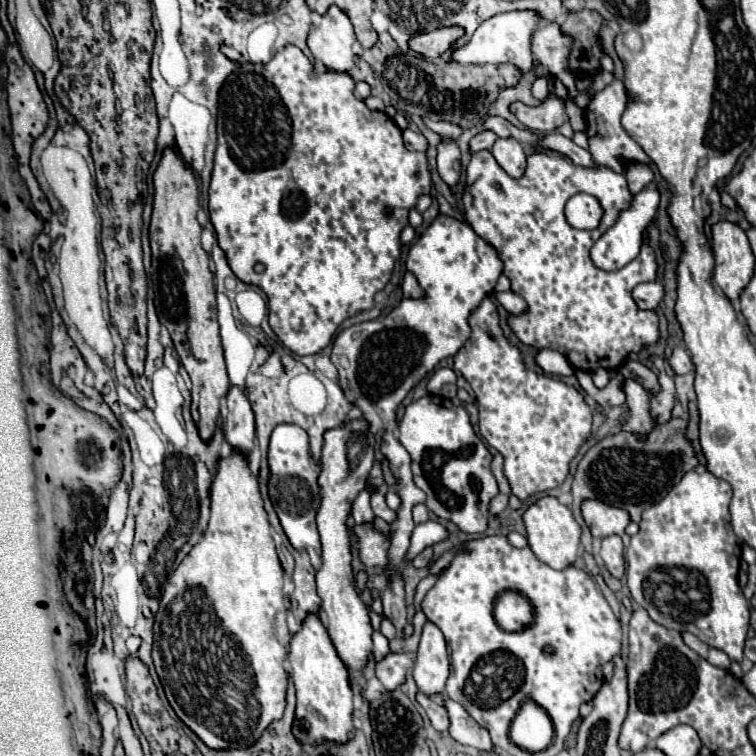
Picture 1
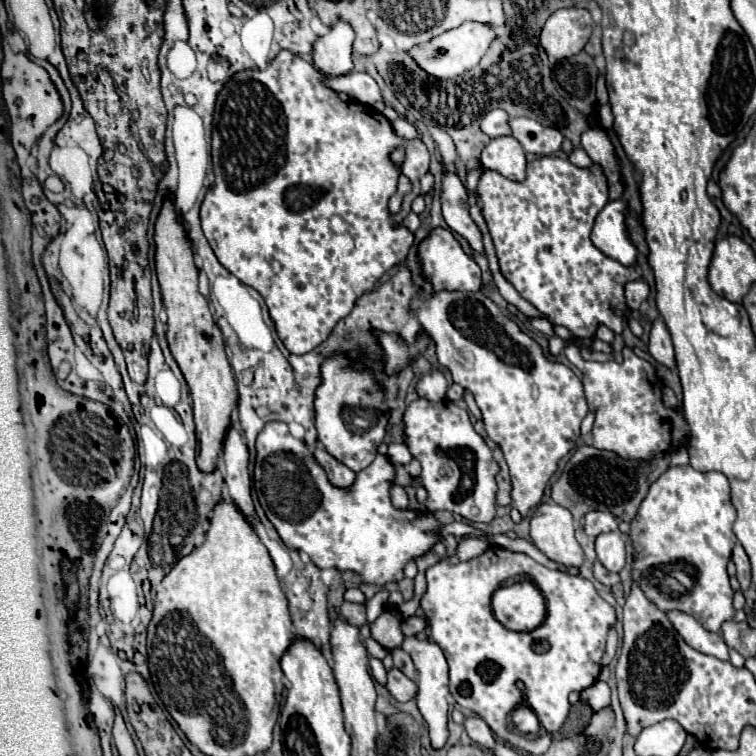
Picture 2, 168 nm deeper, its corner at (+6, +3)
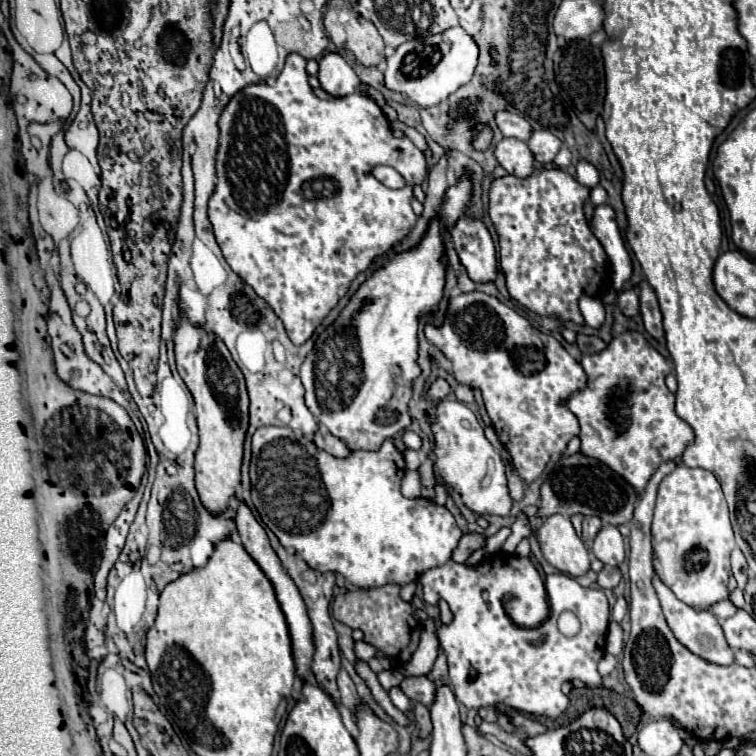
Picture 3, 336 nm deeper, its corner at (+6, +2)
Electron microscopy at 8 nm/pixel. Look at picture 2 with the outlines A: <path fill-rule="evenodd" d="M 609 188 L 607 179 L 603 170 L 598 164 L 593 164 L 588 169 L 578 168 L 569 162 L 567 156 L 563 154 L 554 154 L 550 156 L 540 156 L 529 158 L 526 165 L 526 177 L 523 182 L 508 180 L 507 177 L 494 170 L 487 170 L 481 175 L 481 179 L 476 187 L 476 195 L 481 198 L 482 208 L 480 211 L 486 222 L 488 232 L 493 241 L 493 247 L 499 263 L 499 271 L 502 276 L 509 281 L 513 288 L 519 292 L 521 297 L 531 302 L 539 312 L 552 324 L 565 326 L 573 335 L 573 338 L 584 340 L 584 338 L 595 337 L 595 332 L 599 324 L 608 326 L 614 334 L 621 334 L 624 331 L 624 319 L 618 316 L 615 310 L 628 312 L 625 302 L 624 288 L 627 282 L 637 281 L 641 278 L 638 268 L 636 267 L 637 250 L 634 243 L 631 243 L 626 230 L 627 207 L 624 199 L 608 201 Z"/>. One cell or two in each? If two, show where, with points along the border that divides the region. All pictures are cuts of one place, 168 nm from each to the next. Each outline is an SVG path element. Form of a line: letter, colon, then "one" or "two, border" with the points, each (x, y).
A: two, border (607, 200), (594, 217), (589, 239), (613, 260), (626, 266), (635, 265)

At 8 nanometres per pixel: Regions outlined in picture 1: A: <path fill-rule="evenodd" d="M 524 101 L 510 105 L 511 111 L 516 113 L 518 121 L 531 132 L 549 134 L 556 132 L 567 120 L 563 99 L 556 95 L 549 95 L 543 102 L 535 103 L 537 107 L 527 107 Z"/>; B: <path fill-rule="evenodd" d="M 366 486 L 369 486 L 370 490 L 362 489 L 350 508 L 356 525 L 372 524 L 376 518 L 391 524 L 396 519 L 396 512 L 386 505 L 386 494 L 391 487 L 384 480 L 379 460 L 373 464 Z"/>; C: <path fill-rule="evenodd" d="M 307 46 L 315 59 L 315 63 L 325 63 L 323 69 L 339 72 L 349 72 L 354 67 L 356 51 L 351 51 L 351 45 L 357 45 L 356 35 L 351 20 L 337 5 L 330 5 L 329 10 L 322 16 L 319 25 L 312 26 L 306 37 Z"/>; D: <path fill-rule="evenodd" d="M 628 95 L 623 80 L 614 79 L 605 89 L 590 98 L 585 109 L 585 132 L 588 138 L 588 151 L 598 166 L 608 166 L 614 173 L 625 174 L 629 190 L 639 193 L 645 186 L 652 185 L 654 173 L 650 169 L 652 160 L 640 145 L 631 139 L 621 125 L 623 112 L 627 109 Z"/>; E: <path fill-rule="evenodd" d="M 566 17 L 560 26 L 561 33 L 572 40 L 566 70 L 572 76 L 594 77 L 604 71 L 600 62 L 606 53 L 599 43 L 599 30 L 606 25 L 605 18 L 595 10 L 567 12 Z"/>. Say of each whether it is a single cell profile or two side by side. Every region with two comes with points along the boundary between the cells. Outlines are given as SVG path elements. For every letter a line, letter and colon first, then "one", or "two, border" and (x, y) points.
A: one
B: two, border (370, 490), (369, 504), (375, 518)
C: one
D: two, border (648, 166), (641, 162), (629, 162), (624, 167), (624, 173)
E: one

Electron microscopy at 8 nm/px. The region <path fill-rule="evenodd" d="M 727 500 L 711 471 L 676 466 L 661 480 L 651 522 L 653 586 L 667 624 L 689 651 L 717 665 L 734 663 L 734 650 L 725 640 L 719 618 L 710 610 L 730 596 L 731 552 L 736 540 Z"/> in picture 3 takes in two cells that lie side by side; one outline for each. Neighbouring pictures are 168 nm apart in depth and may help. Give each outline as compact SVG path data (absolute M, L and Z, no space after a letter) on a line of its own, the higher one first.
M676 466L675 470L661 480L657 491L651 522L653 569L661 582L675 593L677 599L696 611L710 611L715 603L730 597L728 588L732 579L730 556L736 548L736 540L727 506L727 500L717 477L708 469Z
M657 574L654 576L653 586L657 592L665 620L681 644L695 655L699 655L711 663L723 666L734 663L734 650L725 640L721 621L714 616L711 610L696 611L693 607L688 607L686 603L677 599L669 587L661 582Z

